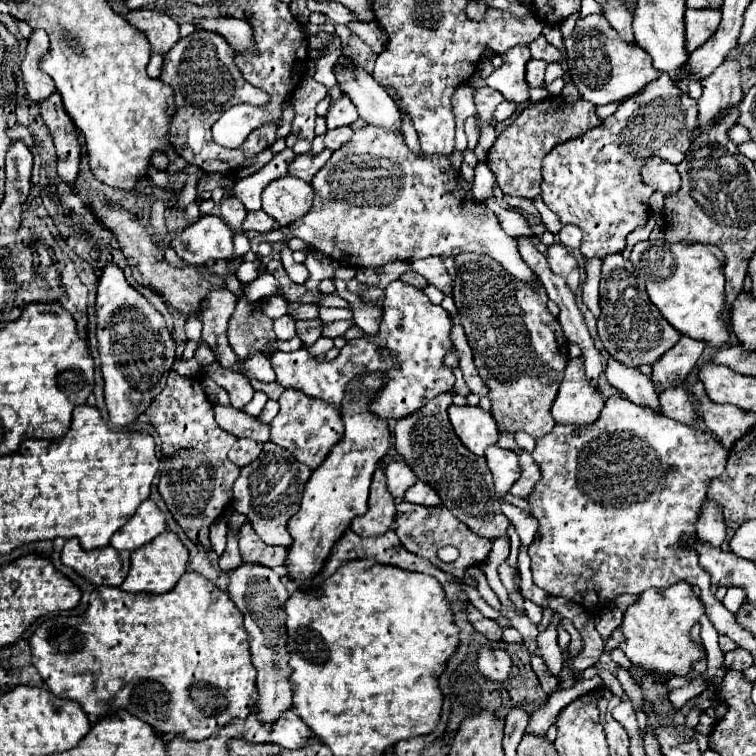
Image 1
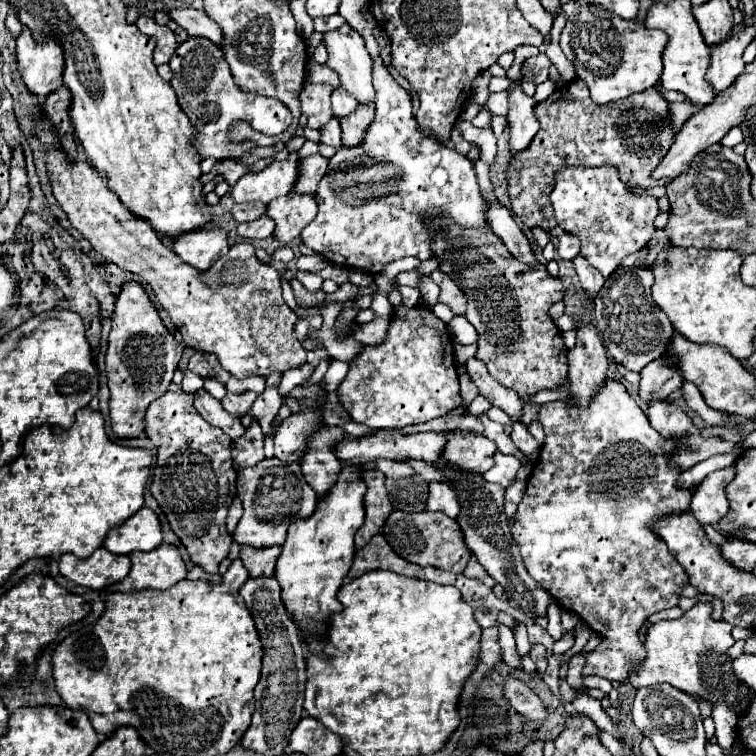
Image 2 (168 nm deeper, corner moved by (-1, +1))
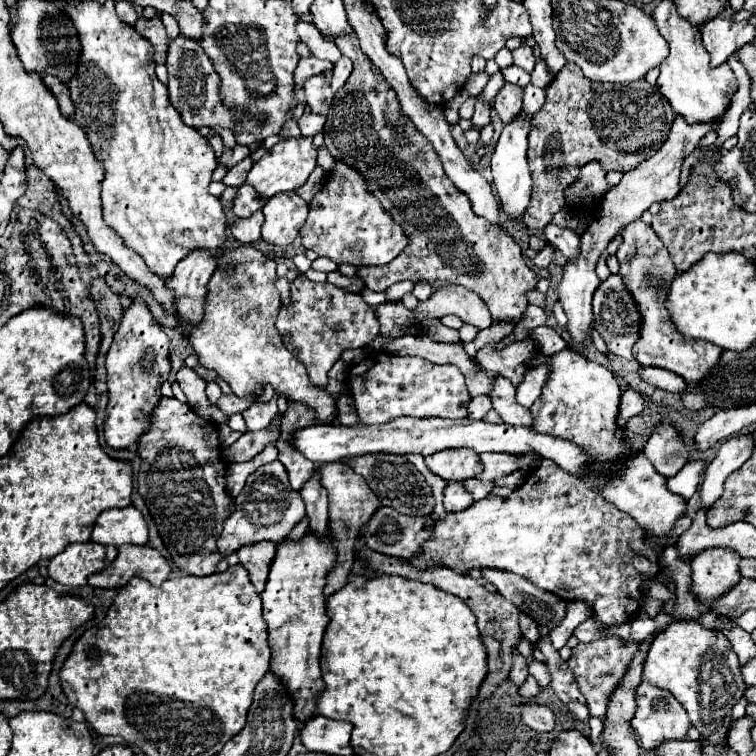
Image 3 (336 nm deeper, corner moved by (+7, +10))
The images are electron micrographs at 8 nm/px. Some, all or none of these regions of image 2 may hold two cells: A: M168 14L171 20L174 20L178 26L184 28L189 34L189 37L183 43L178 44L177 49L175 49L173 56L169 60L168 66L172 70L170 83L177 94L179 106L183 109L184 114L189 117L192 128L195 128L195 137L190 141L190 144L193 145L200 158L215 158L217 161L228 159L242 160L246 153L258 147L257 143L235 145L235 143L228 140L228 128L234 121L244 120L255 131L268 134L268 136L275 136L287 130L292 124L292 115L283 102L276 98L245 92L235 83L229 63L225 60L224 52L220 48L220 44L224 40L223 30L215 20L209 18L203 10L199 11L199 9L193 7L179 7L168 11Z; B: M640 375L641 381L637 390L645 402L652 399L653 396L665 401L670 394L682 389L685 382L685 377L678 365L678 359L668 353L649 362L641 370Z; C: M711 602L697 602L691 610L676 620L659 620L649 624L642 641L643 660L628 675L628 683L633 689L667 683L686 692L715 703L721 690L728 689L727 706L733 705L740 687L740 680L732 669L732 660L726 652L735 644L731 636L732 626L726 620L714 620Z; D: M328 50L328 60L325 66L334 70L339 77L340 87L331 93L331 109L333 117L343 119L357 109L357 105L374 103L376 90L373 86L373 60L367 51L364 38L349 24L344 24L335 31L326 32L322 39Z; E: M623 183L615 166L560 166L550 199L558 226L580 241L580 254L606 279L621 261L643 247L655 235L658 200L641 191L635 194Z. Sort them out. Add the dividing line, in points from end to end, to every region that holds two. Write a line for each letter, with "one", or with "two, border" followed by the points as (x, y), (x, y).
A: two, border (189, 37), (191, 35), (207, 37), (219, 46)
B: one
C: one
D: two, border (340, 87), (350, 95), (359, 104)
E: one

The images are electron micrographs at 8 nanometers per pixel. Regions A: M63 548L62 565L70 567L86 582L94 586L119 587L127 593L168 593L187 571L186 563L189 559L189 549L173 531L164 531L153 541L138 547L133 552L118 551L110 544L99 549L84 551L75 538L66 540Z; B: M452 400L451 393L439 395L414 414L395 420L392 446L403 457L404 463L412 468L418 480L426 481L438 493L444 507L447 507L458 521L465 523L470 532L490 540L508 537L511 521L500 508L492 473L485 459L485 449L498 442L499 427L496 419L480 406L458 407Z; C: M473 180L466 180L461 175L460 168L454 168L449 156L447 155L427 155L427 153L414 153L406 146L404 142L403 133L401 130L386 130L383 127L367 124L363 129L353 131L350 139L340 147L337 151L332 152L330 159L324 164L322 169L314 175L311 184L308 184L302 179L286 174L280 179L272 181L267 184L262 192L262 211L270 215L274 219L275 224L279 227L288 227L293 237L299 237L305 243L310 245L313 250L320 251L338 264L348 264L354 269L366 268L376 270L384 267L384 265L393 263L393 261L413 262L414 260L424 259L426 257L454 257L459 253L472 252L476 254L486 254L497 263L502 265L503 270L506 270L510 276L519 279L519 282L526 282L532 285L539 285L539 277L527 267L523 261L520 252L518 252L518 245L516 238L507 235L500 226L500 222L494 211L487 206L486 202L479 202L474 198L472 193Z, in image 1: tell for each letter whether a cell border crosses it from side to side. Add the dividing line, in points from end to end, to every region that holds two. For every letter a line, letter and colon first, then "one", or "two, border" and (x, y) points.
A: two, border (131, 552), (127, 574), (119, 586)
B: two, border (453, 404), (447, 409), (453, 432), (469, 450), (478, 456), (484, 456)
C: two, border (311, 184), (310, 186), (313, 190), (311, 207), (287, 226)

